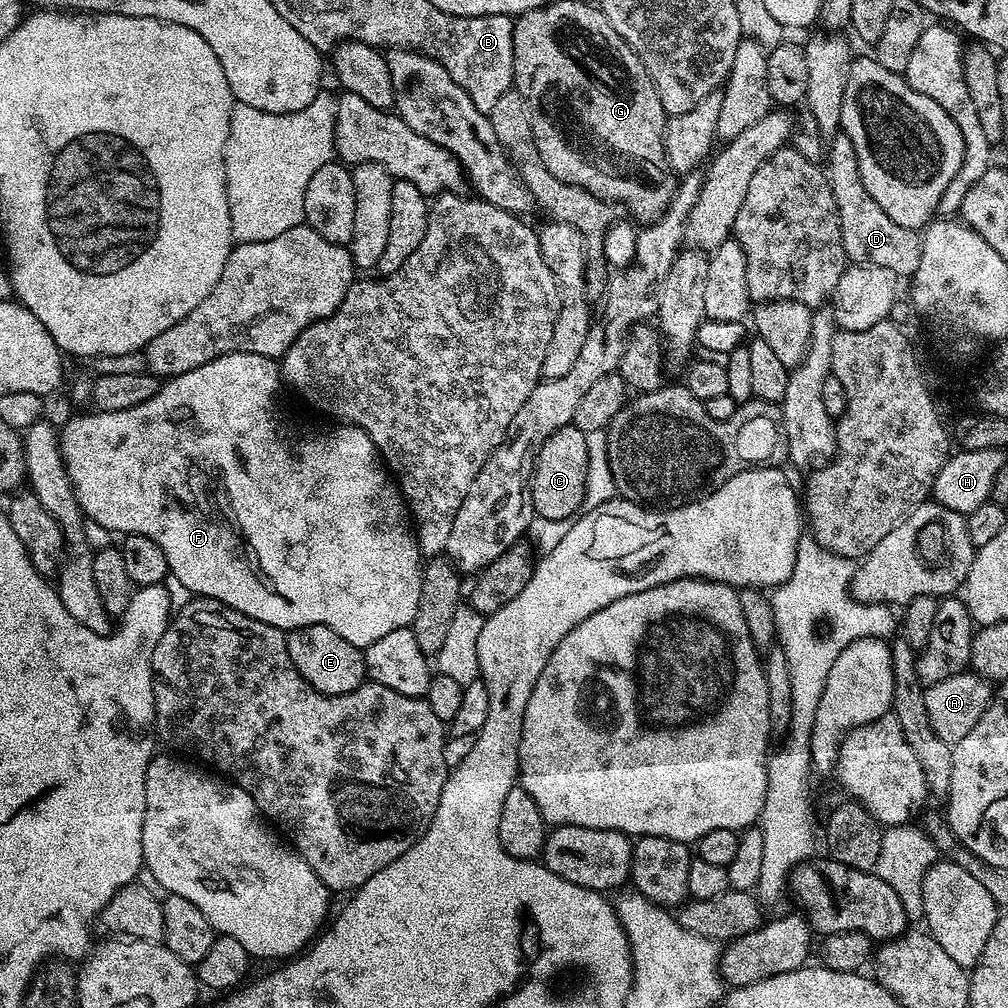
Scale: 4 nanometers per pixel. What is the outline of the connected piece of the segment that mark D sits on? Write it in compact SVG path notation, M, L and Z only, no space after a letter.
M837 132L827 145L826 175L838 206L845 257L853 264L868 263L870 266L886 267L899 278L912 277L918 270L921 237L918 235L917 229L898 226L898 222L894 222L894 218L890 218L890 214L886 214L886 210L882 210L882 206L878 206L878 202L874 202L874 198L870 198L858 168L858 154L854 152L854 142L850 142L850 138L844 132Z

